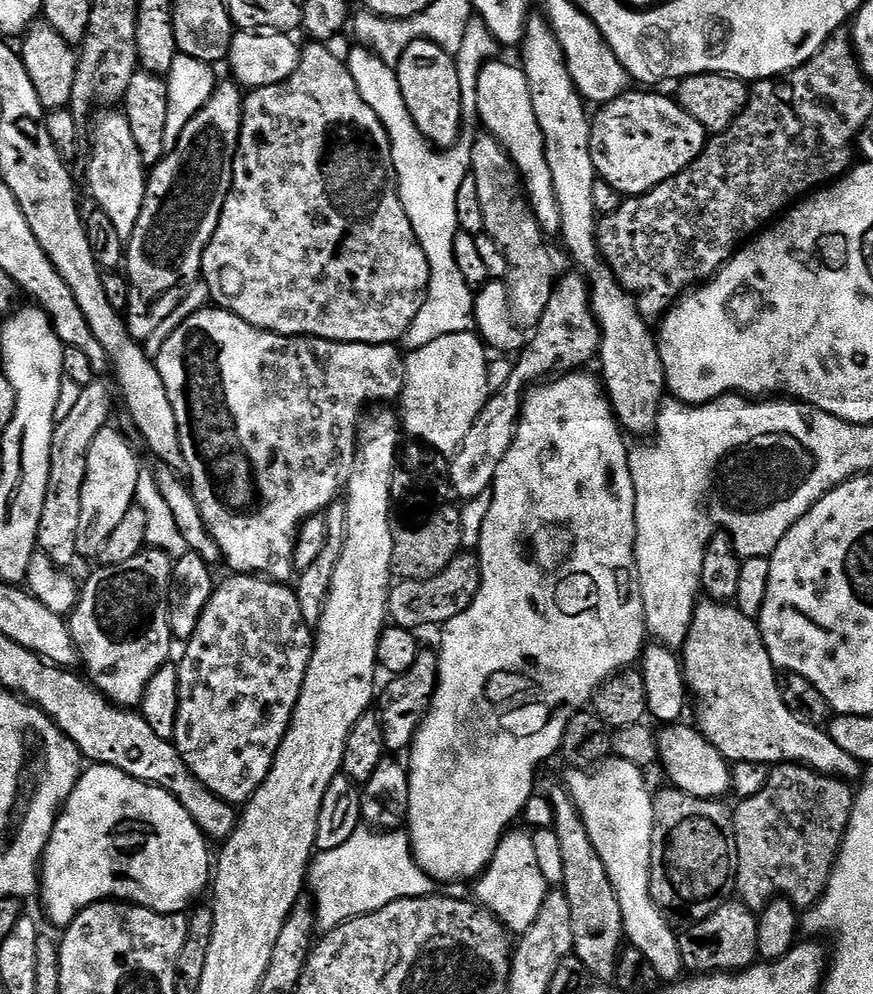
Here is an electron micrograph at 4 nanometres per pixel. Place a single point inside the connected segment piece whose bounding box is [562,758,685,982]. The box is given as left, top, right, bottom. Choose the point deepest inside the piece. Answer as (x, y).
(615, 802)

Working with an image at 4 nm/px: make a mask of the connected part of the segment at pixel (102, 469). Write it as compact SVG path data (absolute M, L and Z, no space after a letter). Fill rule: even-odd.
M112 426L103 428L98 434L98 438L94 438L94 446L90 446L88 465L86 466L86 482L82 486L82 518L78 522L76 551L81 557L95 557L99 554L104 549L104 544L110 538L110 534L114 534L114 530L118 530L122 518L126 518L126 510L130 510L134 506L138 474L142 470L142 464L136 457L135 450L128 445L127 438L122 433L115 432L114 428Z

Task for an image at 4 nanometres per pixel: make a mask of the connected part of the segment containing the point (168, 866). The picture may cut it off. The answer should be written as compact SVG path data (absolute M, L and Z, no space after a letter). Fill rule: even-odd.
M92 764L81 771L80 779L77 780L72 793L68 795L68 800L64 807L60 809L60 814L56 818L56 825L52 831L52 836L48 840L48 845L44 848L44 859L42 861L42 896L44 892L44 912L57 924L60 930L68 927L74 922L74 918L84 908L91 904L101 902L127 902L135 904L138 908L149 908L155 912L179 912L185 911L184 907L199 894L207 889L210 884L210 856L208 860L209 841L206 839L199 826L190 818L188 811L178 803L175 798L166 790L154 787L153 784L142 782L114 766L105 764Z

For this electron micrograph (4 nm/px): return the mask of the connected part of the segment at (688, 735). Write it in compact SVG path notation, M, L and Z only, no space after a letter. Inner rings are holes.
M685 722L669 723L658 732L659 763L669 776L671 787L694 798L714 800L724 798L732 791L732 770L729 761L708 741L703 732Z

